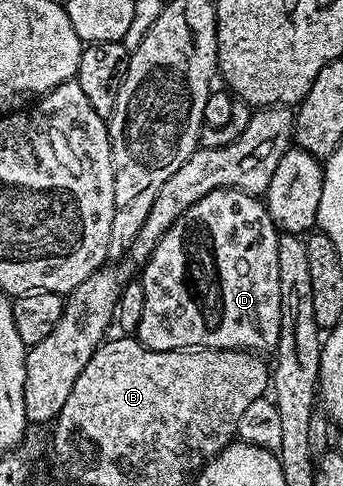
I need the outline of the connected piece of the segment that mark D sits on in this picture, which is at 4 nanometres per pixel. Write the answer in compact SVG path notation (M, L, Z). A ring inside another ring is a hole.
M240 188L213 190L193 202L142 265L145 311L141 314L137 339L149 350L242 348L256 354L270 353L277 346L281 330L281 290L277 287L279 237L266 203Z

